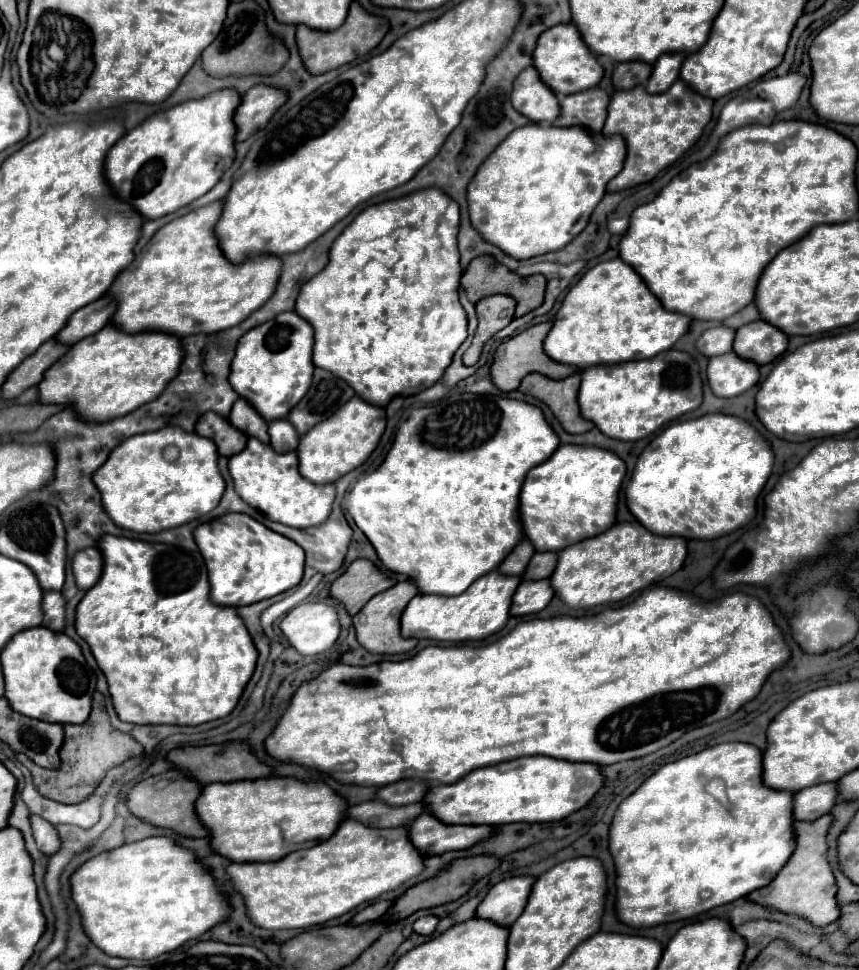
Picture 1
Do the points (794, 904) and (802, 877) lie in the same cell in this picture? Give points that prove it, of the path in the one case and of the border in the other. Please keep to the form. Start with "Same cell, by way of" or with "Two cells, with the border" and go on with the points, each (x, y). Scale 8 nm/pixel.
Same cell, by way of (790, 889)

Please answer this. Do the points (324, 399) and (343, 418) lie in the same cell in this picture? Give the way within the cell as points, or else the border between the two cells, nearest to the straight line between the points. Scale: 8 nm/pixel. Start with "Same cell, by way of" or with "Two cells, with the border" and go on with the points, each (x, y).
Two cells, with the border (304, 435), (313, 426), (328, 420), (328, 417), (331, 417), (339, 409), (339, 406), (348, 404), (348, 401), (351, 401), (352, 397), (356, 395)

